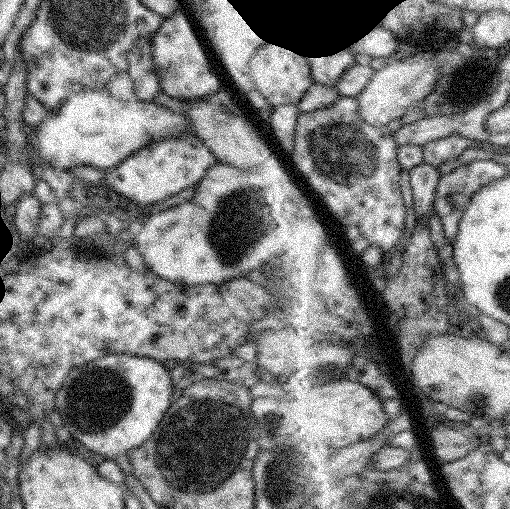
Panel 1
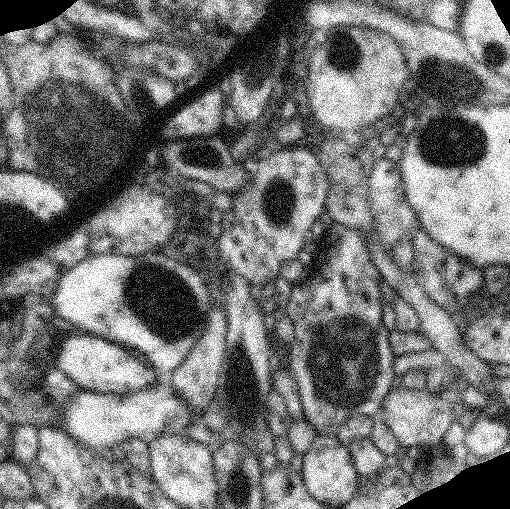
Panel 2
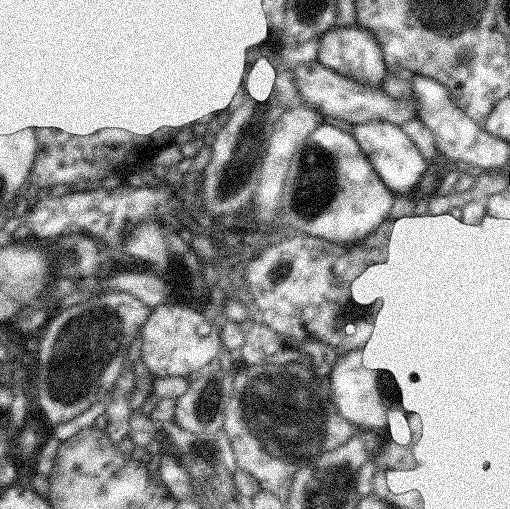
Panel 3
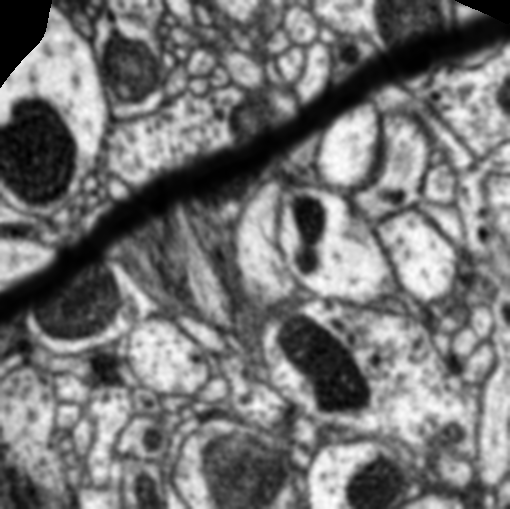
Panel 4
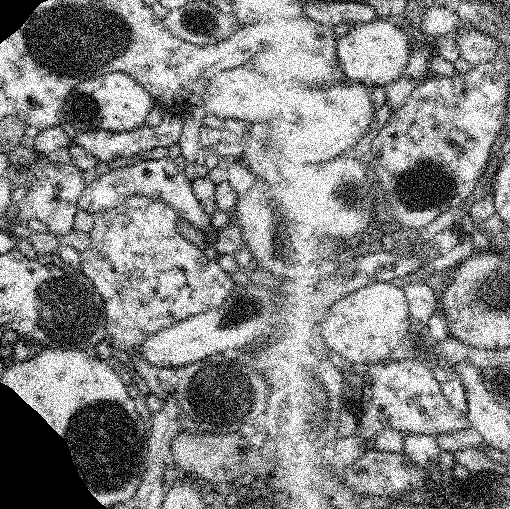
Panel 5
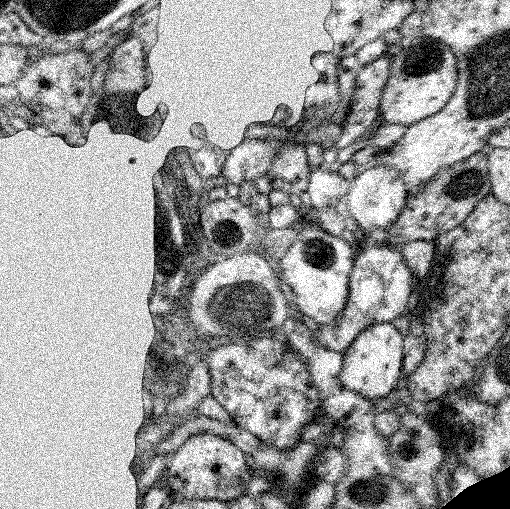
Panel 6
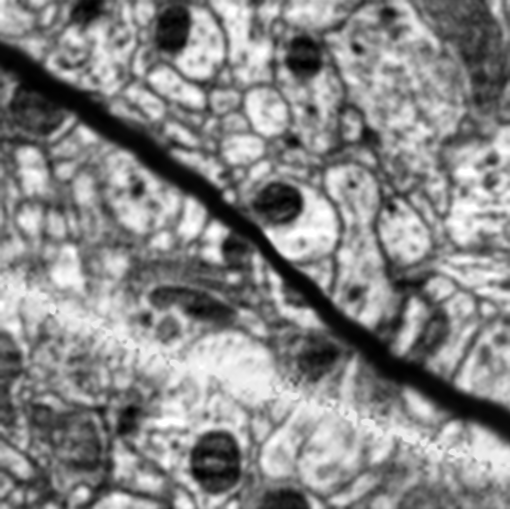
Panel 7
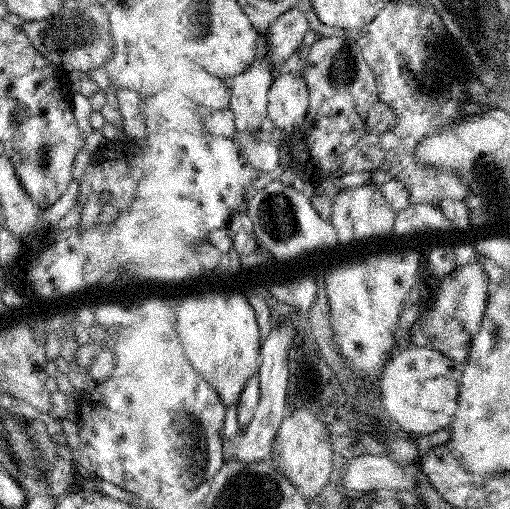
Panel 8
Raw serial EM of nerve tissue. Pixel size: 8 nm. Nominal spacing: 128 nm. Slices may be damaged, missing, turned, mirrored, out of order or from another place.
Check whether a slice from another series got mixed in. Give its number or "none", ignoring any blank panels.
none

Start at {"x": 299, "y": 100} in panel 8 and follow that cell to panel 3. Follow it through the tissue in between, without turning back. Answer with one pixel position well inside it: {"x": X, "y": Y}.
{"x": 333, "y": 96}

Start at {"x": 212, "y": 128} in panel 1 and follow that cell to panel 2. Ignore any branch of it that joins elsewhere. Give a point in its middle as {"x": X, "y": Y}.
{"x": 195, "y": 380}

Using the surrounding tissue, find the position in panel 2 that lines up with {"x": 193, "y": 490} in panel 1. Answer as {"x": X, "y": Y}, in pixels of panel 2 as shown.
{"x": 35, "y": 92}

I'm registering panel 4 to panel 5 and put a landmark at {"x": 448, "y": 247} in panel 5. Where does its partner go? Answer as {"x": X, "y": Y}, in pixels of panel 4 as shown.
{"x": 264, "y": 416}

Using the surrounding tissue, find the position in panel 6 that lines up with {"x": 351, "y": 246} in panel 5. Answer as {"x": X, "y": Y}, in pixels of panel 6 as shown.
{"x": 198, "y": 285}

